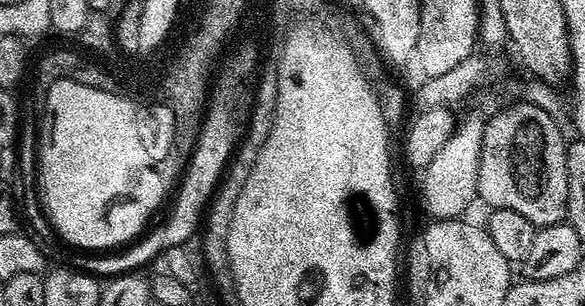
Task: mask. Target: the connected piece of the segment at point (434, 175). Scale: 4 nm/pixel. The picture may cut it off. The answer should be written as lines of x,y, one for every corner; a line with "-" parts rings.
468,115
459,120
456,132
442,145
438,157
430,161
430,165
423,172
424,175
424,203
432,214
433,220
454,219
463,216
464,210
471,205
472,199
477,198
478,165
480,164
480,150
484,136
483,118

